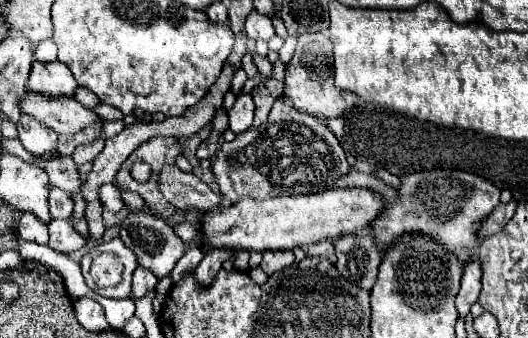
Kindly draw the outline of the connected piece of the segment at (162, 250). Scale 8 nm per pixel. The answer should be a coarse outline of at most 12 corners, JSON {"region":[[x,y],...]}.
{"region":[[128,213],[118,237],[158,279],[184,255],[174,227]]}

